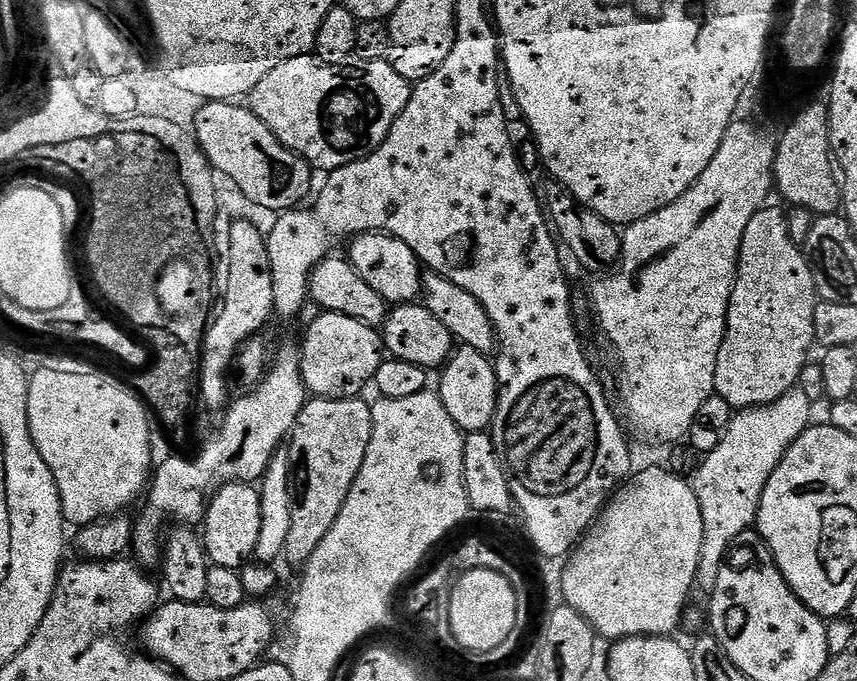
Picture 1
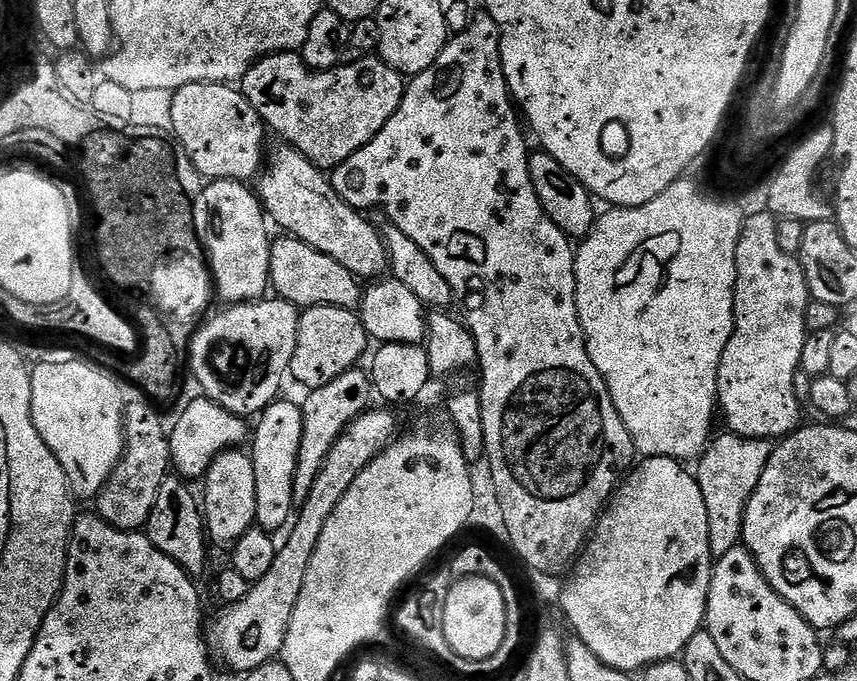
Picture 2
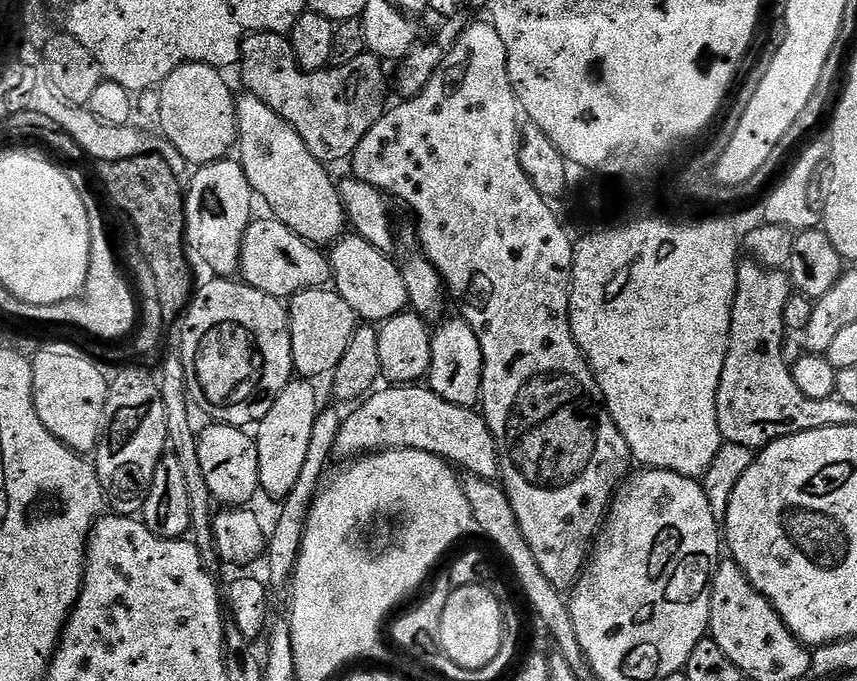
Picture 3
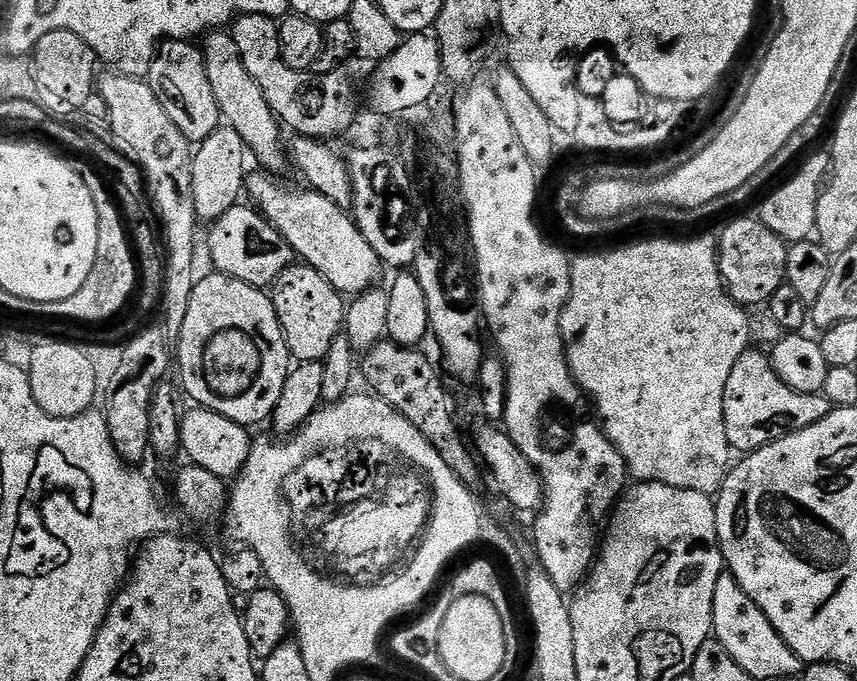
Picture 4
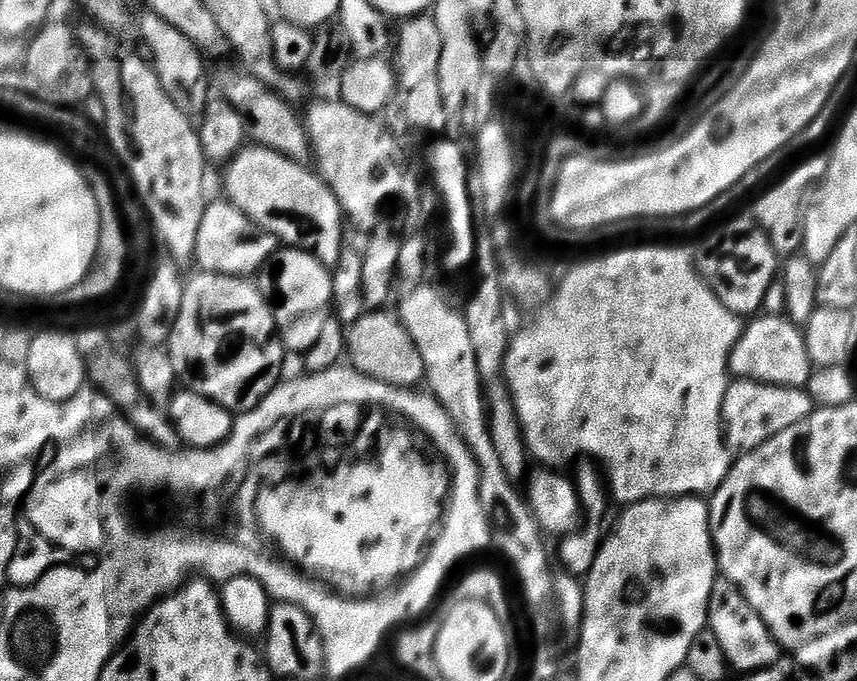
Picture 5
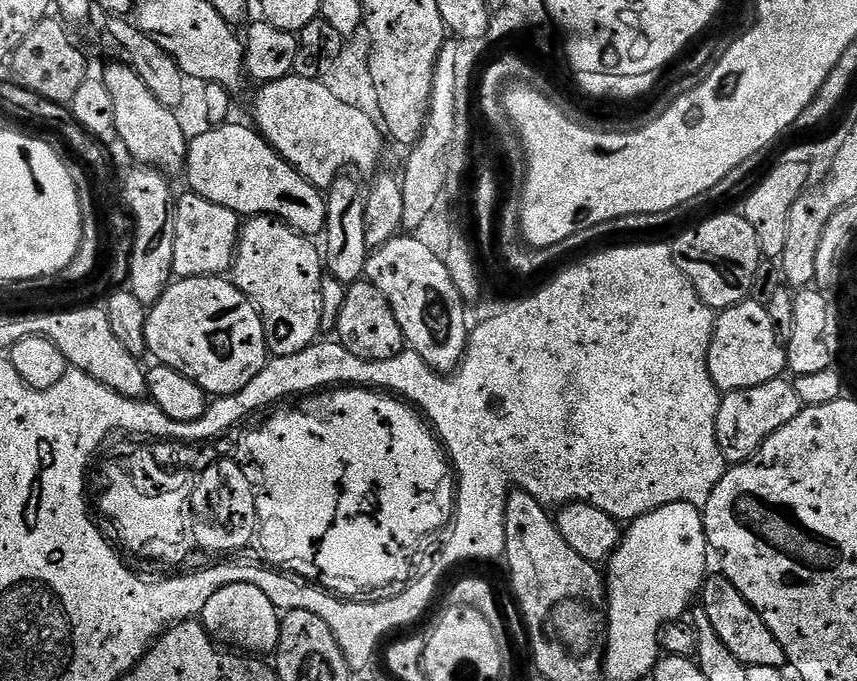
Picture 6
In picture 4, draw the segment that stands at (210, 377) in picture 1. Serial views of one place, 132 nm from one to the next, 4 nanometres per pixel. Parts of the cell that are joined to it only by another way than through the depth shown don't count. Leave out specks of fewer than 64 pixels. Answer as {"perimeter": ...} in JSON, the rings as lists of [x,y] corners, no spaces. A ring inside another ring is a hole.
{"perimeter":[[[221,126],[210,134],[210,138],[199,141],[192,157],[192,177],[194,178],[194,206],[196,207],[196,218],[200,222],[211,222],[222,218],[226,210],[237,207],[241,203],[240,192],[246,188],[246,171],[244,172],[244,152],[246,156],[246,146],[242,142],[242,134],[238,130]]]}

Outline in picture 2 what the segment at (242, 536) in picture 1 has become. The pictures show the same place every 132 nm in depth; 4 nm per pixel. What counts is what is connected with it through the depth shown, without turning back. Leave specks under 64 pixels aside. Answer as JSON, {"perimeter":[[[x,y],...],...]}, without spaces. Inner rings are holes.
{"perimeter":[[[233,450],[223,452],[210,466],[207,476],[203,477],[204,500],[202,496],[203,524],[211,547],[232,550],[244,534],[250,531],[256,522],[256,495],[254,494],[254,466],[252,457],[247,451]]]}

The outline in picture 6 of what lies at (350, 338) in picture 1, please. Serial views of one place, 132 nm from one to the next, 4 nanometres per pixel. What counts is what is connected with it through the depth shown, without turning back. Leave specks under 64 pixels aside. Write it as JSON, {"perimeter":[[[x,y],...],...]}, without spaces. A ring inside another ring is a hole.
{"perimeter":[[[253,216],[240,229],[240,242],[236,245],[236,258],[232,261],[230,276],[236,287],[242,289],[248,295],[248,299],[260,311],[260,316],[264,319],[264,333],[268,335],[268,350],[273,357],[298,354],[302,350],[306,350],[311,344],[317,343],[319,336],[316,335],[319,334],[320,323],[324,320],[324,278],[326,279],[326,269],[321,249],[319,247],[316,249],[312,244],[315,243],[305,236],[303,232],[297,232],[295,228],[290,227],[284,220],[275,216]]]}

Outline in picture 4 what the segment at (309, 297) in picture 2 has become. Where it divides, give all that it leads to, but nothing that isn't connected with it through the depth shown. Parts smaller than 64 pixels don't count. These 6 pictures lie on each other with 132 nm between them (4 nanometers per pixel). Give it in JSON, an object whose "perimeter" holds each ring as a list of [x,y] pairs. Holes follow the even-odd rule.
{"perimeter":[[[237,206],[226,210],[222,218],[211,221],[208,232],[208,256],[217,273],[246,282],[261,290],[275,284],[276,279],[294,263],[290,242],[255,207]]]}

